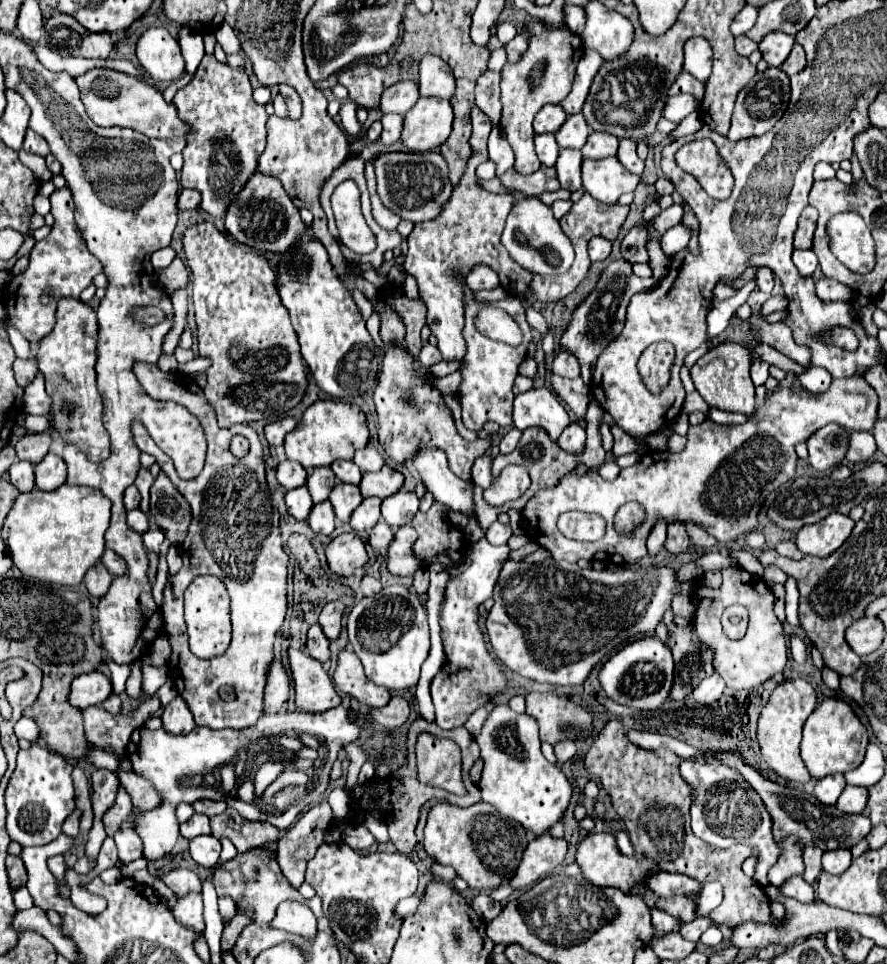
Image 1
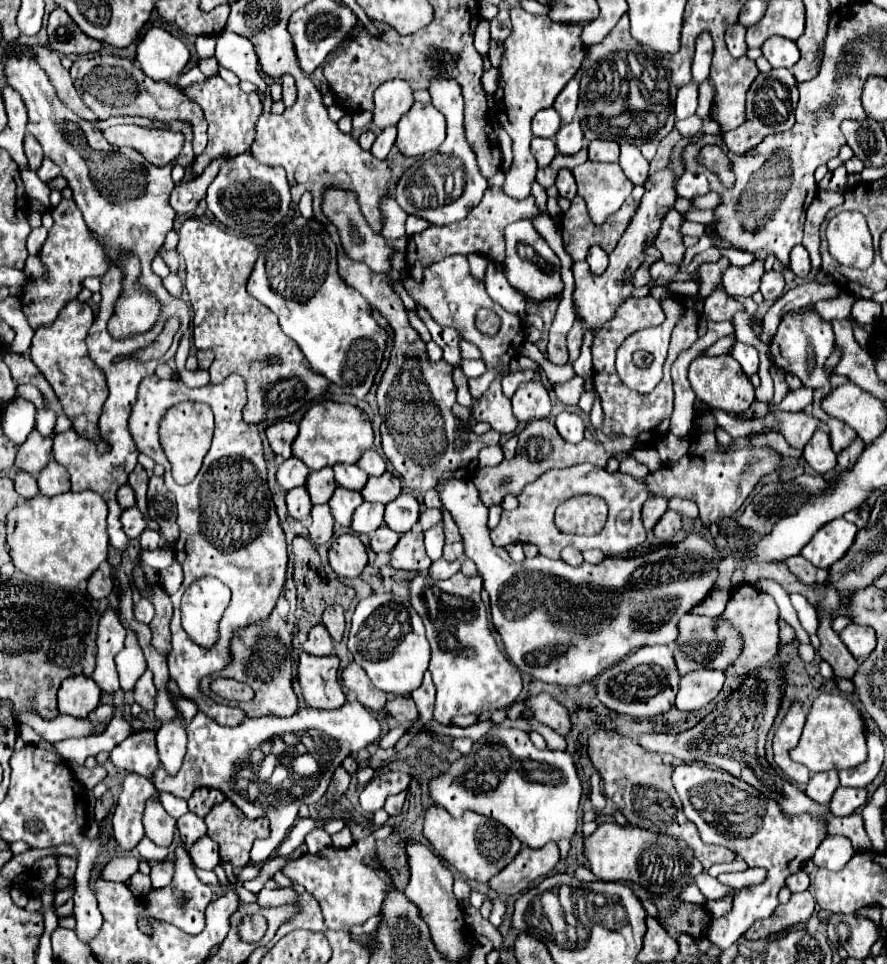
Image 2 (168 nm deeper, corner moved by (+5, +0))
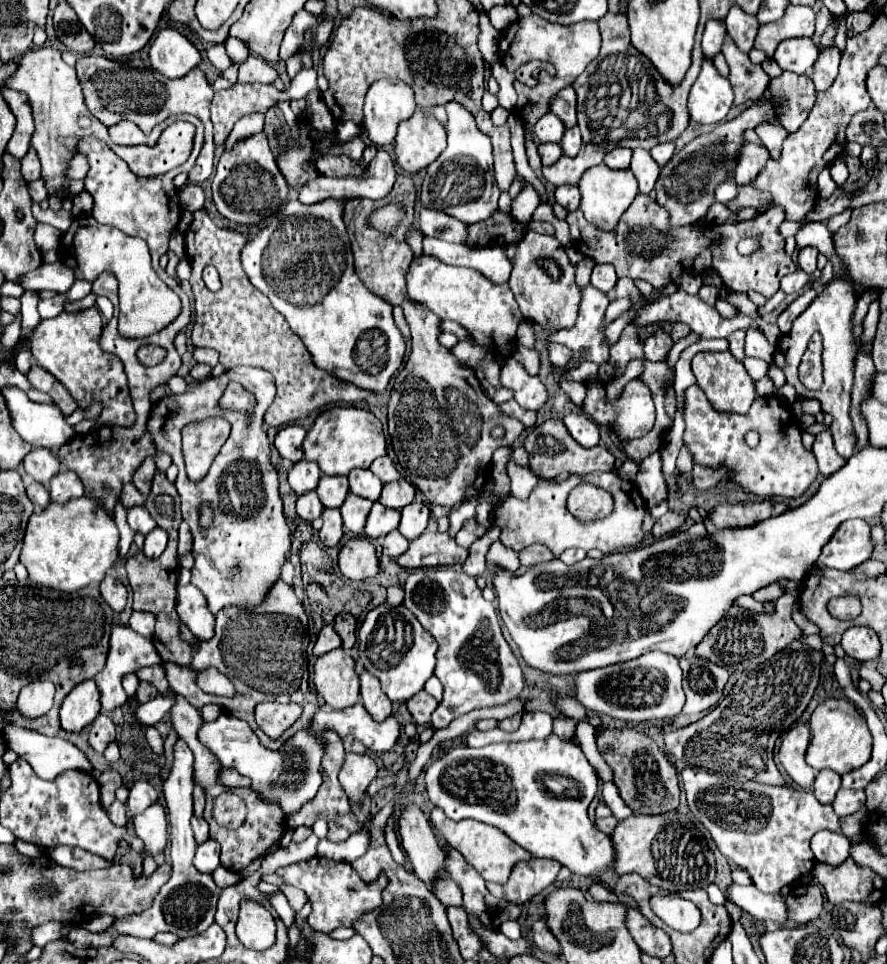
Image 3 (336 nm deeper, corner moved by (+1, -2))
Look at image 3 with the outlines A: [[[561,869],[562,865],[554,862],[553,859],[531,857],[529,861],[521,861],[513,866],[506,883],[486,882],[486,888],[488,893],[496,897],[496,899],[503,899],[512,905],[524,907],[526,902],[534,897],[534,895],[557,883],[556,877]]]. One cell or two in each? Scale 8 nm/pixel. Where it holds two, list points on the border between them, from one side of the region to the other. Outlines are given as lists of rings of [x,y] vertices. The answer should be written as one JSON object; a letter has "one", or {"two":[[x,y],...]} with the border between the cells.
{"A":"one"}

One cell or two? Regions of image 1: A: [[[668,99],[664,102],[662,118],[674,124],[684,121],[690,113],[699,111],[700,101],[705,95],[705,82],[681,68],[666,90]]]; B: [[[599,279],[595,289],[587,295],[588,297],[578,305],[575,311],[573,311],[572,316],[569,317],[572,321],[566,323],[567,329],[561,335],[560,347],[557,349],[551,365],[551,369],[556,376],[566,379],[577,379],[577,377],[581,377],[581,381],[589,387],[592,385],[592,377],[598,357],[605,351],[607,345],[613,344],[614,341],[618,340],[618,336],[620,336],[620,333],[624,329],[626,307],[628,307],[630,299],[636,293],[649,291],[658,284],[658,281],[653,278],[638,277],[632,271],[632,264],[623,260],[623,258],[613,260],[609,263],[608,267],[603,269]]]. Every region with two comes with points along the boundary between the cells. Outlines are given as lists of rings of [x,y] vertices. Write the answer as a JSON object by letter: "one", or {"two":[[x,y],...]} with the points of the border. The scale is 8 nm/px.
{"A":{"two":[[668,96],[689,93],[695,95],[700,100]]},"B":{"two":[[560,346],[577,361],[581,376]]}}

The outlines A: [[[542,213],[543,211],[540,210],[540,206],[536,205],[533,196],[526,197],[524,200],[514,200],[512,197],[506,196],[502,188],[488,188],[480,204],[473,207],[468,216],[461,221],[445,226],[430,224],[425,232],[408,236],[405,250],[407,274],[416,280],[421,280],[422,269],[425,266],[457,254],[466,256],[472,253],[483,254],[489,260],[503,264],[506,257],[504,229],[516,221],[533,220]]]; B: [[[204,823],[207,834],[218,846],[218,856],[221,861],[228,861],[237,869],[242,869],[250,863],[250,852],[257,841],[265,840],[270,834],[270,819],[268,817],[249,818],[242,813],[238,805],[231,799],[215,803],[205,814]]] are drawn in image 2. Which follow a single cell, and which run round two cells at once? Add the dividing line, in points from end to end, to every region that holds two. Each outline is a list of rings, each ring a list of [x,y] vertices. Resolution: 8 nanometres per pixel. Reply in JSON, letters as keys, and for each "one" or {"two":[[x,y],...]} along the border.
{"A":"one","B":"one"}

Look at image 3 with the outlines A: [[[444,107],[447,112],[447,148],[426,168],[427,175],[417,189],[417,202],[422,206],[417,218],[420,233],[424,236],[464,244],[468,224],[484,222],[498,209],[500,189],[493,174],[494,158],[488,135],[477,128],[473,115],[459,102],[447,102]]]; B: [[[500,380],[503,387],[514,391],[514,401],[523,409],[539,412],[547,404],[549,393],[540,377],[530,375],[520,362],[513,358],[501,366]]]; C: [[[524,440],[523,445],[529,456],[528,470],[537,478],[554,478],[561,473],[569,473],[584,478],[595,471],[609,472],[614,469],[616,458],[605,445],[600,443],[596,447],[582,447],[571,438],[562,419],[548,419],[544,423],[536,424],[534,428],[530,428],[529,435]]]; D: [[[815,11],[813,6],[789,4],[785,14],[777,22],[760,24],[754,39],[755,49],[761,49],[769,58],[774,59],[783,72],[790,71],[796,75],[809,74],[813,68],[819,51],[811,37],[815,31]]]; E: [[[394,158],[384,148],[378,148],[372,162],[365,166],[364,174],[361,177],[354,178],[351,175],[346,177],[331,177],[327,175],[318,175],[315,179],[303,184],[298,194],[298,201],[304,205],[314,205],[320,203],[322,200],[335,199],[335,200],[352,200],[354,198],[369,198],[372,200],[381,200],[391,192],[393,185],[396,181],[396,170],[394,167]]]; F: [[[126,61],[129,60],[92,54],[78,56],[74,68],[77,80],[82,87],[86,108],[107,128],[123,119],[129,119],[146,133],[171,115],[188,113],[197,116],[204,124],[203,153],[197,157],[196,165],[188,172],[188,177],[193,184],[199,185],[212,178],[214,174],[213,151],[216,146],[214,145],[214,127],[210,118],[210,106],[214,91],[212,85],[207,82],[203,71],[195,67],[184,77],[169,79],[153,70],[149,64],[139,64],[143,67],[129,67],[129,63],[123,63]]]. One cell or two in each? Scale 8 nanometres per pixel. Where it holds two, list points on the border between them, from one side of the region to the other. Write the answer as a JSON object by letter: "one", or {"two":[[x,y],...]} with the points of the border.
{"A":{"two":[[422,208],[432,207],[441,210],[467,224]]},"B":"one","C":"one","D":{"two":[[810,38],[786,38],[775,48],[771,58]]},"E":"one","F":"one"}

